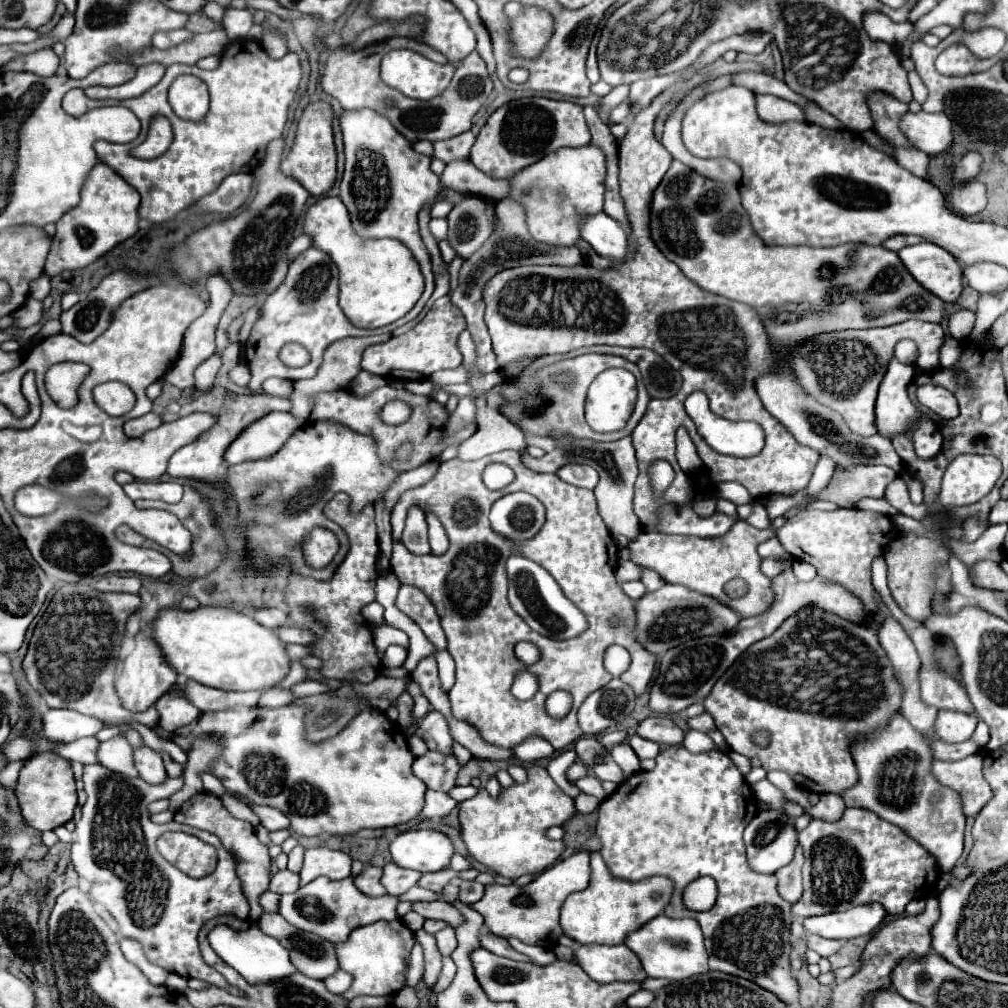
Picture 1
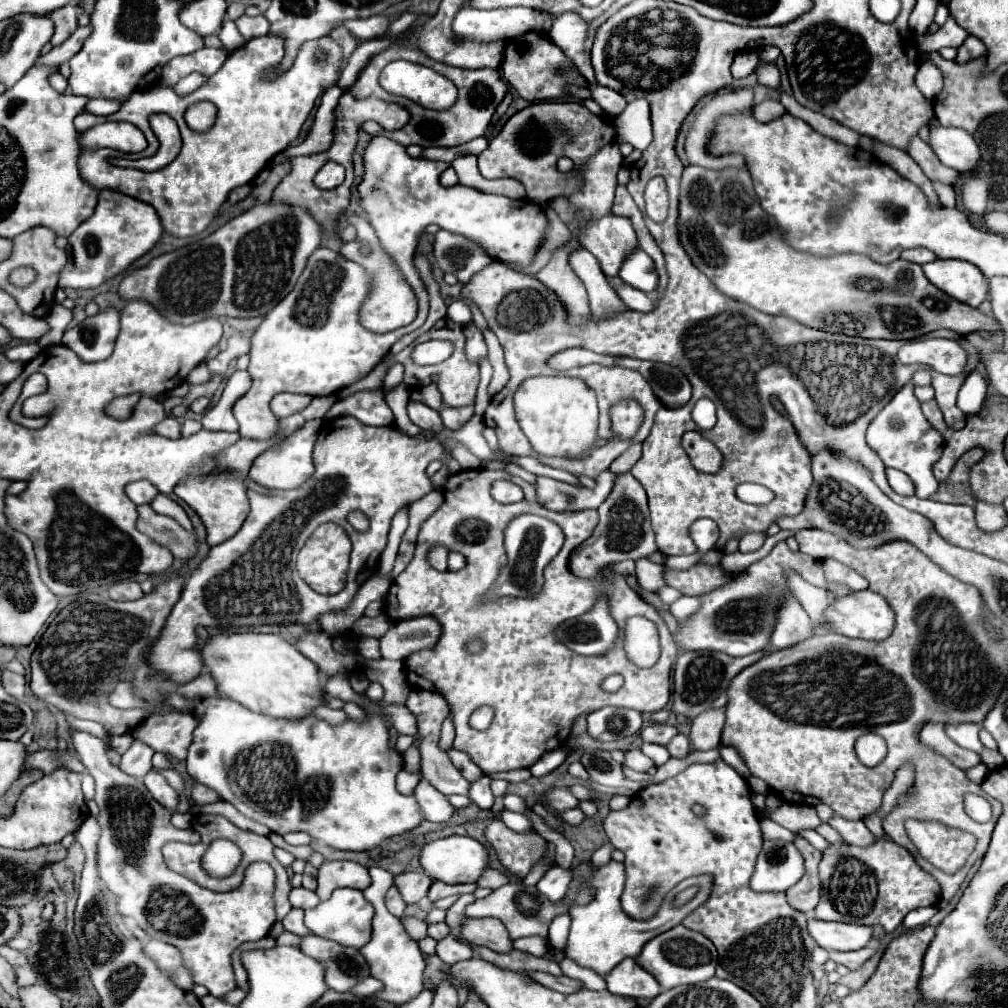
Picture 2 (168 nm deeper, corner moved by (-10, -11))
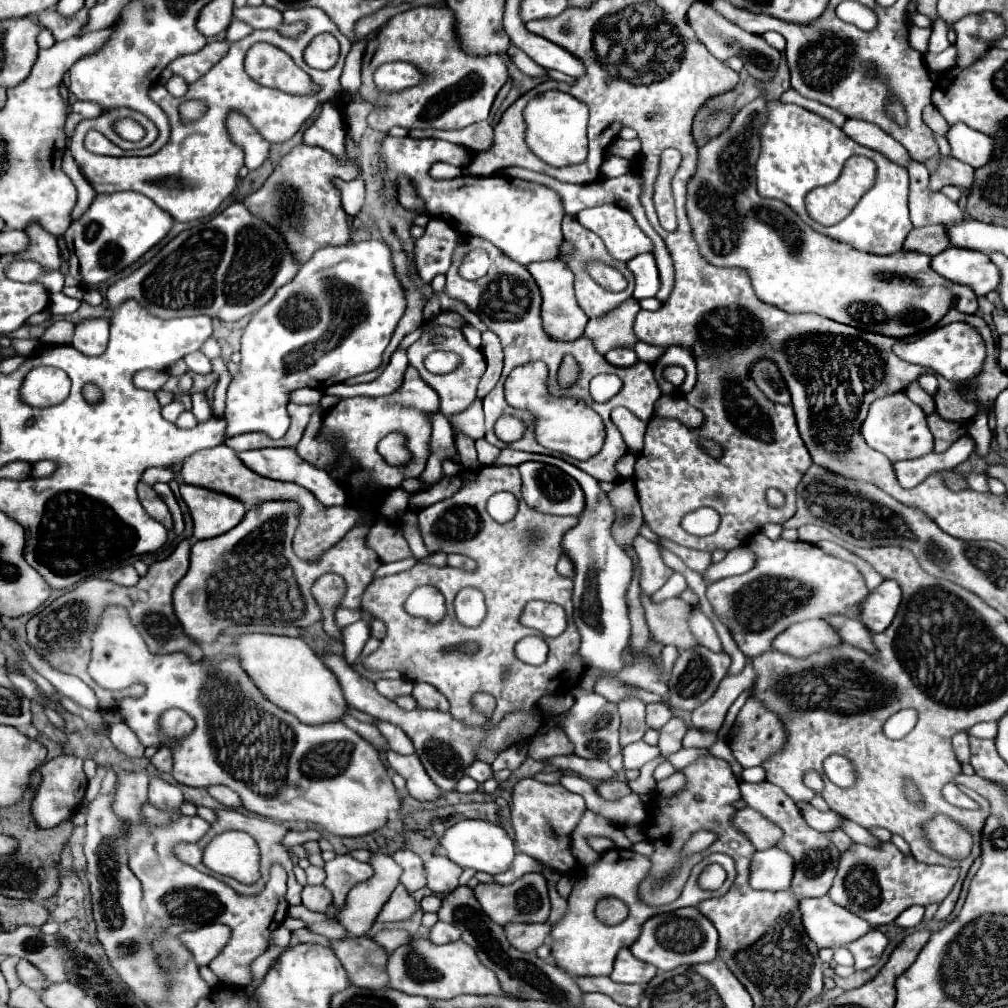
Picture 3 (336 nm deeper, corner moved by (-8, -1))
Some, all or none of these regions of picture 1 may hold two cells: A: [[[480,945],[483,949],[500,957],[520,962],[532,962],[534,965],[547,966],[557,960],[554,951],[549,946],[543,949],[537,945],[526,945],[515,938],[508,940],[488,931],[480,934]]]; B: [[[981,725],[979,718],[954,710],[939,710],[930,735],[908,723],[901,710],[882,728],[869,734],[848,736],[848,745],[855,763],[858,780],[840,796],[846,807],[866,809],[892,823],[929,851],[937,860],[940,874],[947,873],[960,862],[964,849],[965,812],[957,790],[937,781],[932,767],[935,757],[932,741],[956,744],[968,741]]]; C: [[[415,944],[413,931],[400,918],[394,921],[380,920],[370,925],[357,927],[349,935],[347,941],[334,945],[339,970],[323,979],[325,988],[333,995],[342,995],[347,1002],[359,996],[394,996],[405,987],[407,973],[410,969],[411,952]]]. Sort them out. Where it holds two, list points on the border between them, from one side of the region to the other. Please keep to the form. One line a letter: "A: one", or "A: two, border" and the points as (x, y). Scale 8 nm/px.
A: two, border (508, 940), (516, 950), (524, 954), (530, 961)
B: one
C: two, border (339, 970), (344, 970), (352, 978), (342, 994)

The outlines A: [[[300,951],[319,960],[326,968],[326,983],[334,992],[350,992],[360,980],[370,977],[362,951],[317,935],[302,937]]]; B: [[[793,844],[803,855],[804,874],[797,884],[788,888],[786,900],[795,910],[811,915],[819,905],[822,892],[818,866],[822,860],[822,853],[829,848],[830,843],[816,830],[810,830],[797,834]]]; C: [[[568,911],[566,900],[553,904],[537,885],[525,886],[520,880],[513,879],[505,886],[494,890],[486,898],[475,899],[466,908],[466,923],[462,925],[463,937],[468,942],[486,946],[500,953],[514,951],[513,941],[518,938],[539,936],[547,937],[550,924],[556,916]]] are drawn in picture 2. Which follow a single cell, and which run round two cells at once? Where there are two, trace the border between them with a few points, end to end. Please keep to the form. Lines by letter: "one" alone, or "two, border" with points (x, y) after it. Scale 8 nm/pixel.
A: one
B: two, border (798, 834), (804, 837), (821, 853)
C: two, border (468, 918), (495, 917), (502, 922), (513, 940)

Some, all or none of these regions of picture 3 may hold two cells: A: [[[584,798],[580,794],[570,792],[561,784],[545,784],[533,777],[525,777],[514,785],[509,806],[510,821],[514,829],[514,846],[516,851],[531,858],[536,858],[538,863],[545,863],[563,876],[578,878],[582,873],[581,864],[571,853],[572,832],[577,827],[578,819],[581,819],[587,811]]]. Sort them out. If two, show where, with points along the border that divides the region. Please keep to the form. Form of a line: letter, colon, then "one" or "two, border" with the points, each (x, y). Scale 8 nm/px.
A: one

